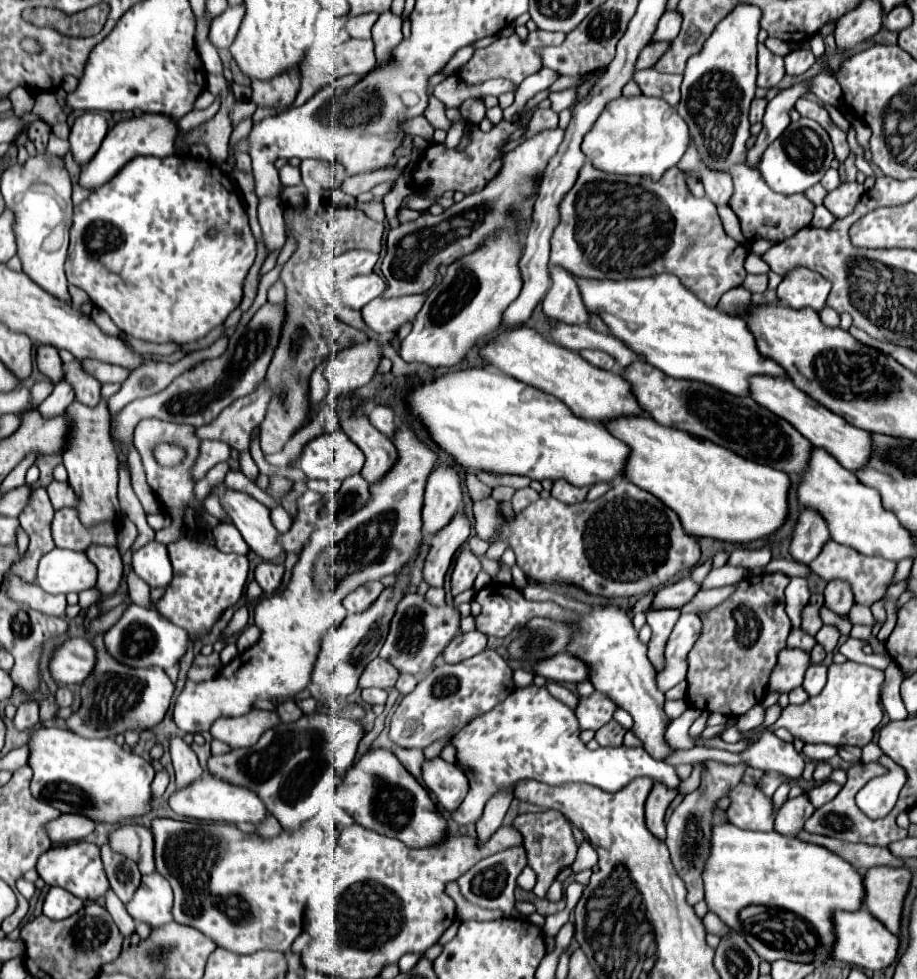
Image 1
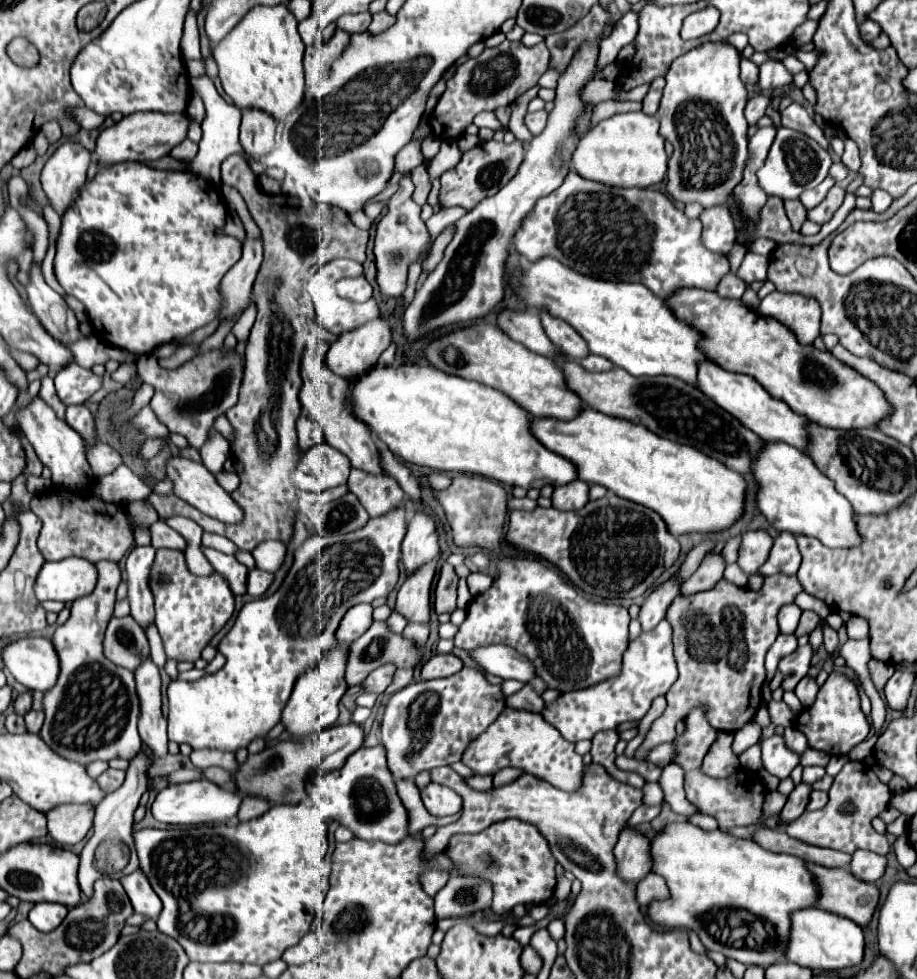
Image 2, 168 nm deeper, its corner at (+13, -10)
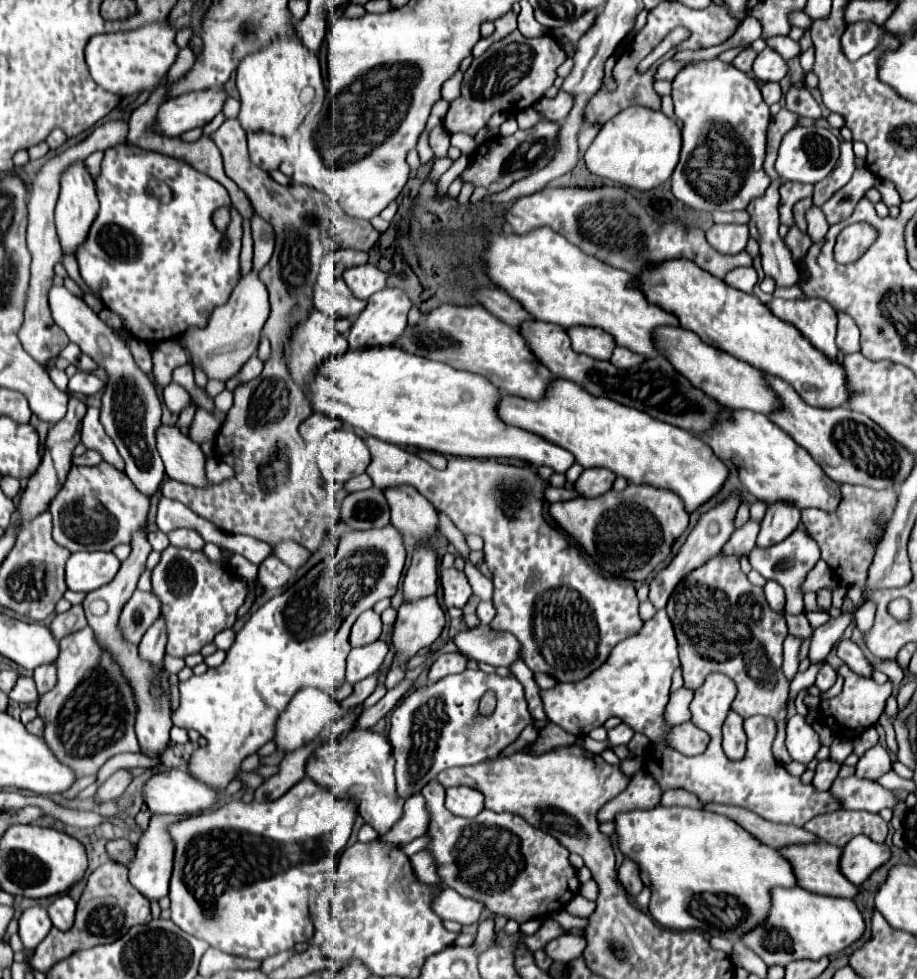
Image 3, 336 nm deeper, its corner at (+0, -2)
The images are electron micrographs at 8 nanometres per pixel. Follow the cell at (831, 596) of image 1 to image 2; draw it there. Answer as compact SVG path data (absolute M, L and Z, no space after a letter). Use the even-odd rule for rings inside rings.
M822 619L820 623L822 623L822 633L824 633L824 647L826 647L828 653L834 653L834 651L836 651L836 645L838 645L838 635L836 635L836 631L828 625L826 619Z

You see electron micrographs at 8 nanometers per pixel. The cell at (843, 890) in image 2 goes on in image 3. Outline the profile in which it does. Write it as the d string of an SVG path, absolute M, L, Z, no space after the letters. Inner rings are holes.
M803 843L797 847L781 847L779 851L781 855L785 855L785 859L789 859L793 873L797 875L797 885L811 891L811 893L819 893L819 895L831 895L831 897L847 897L851 899L853 895L857 895L857 887L853 883L849 883L845 879L845 875L839 871L839 857L841 857L841 849L831 845L831 843Z

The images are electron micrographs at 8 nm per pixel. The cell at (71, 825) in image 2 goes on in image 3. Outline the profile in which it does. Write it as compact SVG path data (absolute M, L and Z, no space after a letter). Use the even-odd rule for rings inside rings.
M119 769L119 771L115 771L115 773L99 787L99 791L95 793L95 799L97 799L97 801L117 799L117 797L127 789L127 785L131 783L131 779L133 779L133 775L129 773L129 769Z

